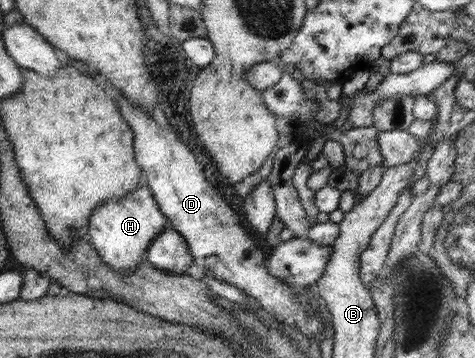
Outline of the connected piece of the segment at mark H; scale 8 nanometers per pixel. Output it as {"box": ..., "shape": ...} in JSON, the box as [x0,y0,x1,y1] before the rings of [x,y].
{"box":[88,184,169,274],"shape":[[[142,184],[122,199],[100,205],[90,215],[88,241],[104,264],[123,274],[139,268],[151,242],[168,226],[169,220],[160,211],[150,187]]]}

